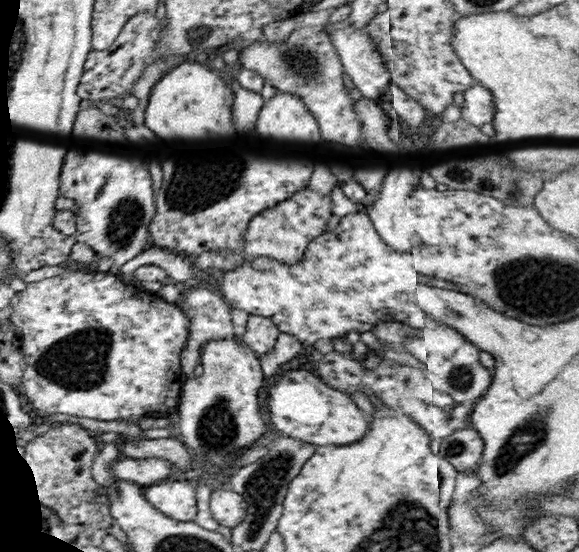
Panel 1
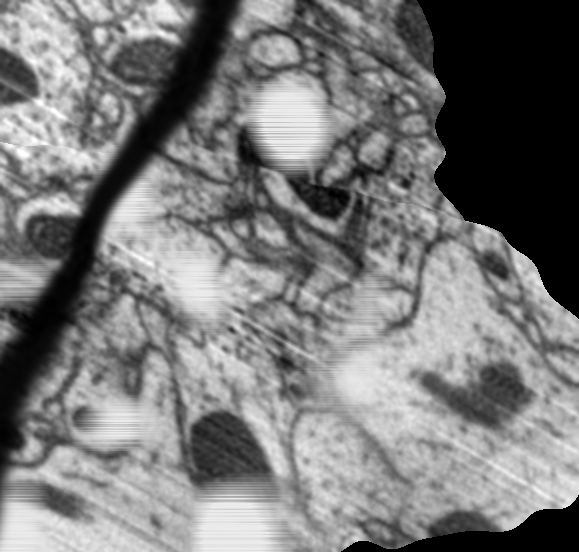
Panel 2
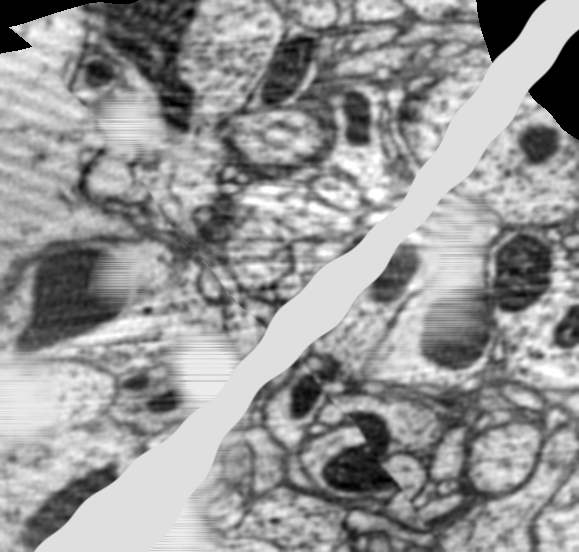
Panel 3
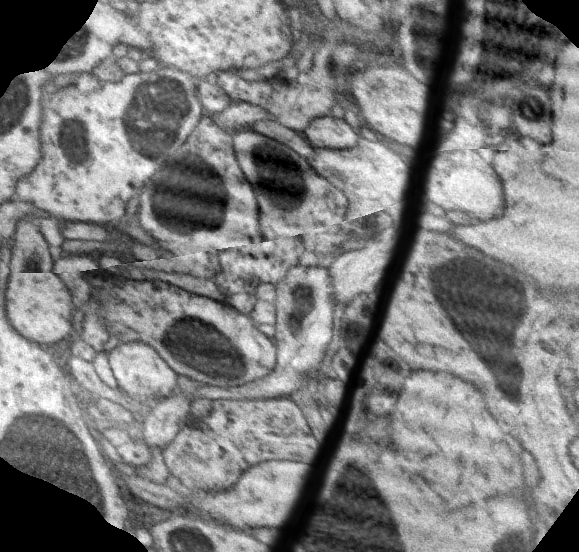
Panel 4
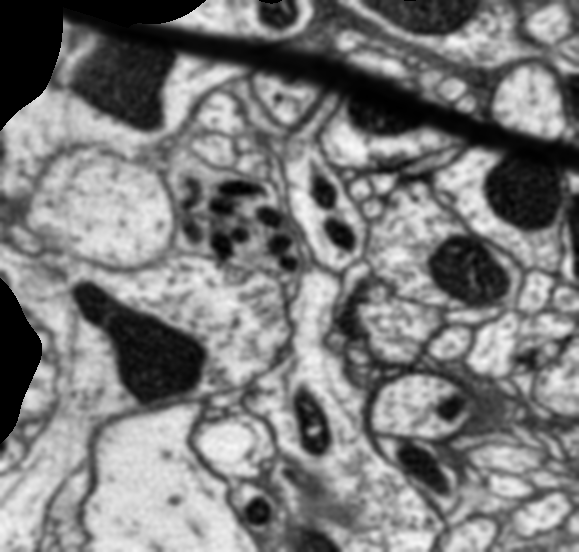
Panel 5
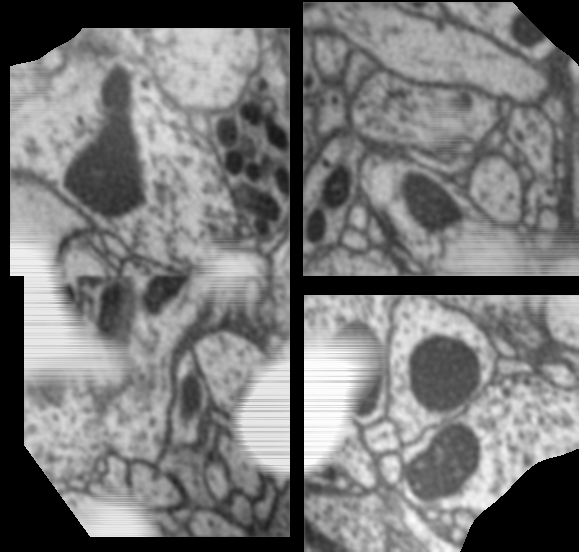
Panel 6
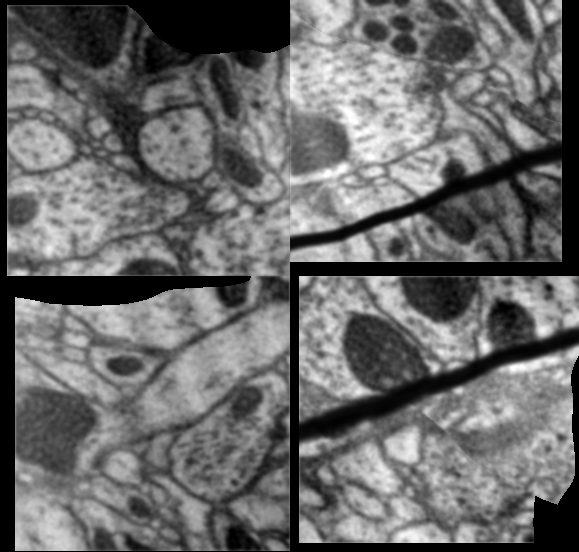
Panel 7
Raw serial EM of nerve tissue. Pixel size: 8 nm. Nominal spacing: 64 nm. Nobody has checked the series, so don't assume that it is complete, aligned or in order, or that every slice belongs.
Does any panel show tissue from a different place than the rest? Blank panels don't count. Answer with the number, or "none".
none

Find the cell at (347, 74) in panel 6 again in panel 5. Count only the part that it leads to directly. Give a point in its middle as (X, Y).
(256, 118)

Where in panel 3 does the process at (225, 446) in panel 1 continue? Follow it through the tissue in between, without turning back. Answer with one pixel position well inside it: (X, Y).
(357, 149)

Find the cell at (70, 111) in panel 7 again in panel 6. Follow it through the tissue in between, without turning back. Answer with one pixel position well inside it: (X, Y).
(531, 132)

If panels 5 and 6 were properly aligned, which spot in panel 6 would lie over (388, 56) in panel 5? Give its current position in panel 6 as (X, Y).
(549, 144)

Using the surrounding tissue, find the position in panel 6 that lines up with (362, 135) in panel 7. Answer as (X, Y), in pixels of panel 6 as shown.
(139, 215)

